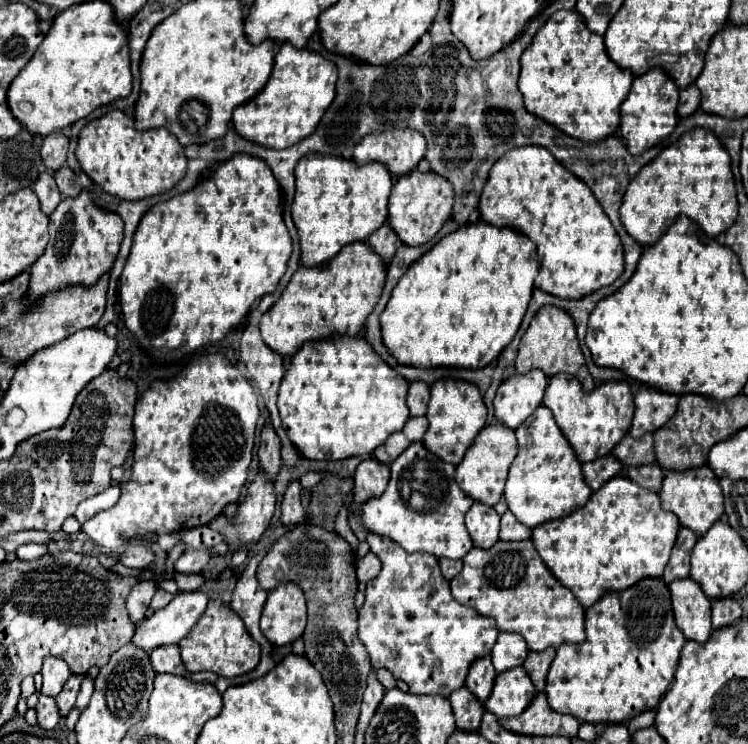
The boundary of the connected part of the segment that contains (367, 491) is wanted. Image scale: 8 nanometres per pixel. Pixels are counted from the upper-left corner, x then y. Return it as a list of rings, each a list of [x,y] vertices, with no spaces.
[[[364,459],[354,473],[354,501],[352,509],[356,511],[368,499],[382,495],[390,479],[390,469],[378,463],[376,459]]]

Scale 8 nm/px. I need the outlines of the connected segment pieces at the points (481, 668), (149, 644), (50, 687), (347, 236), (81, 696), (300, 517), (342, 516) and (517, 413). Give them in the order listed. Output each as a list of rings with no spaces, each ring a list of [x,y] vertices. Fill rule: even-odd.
[[[482,657],[470,667],[470,673],[466,677],[466,687],[478,697],[480,703],[484,703],[492,691],[494,679],[496,679],[496,669],[490,657]]]
[[[178,593],[174,599],[162,609],[156,611],[150,619],[144,619],[138,627],[130,643],[134,647],[150,653],[162,645],[176,645],[200,619],[208,603],[204,593]]]
[[[48,655],[48,657],[44,659],[44,667],[42,667],[42,677],[44,677],[42,695],[56,697],[56,695],[62,691],[62,687],[64,687],[64,683],[68,681],[70,675],[72,675],[72,673],[70,673],[68,665],[66,665],[62,659],[58,659],[58,657],[54,657],[54,655]]]
[[[306,155],[294,169],[296,193],[292,219],[300,235],[302,265],[322,265],[344,245],[364,241],[386,223],[392,175],[380,163],[358,167],[354,161],[328,155]]]
[[[84,675],[82,687],[80,687],[80,693],[78,693],[78,701],[76,701],[76,705],[78,705],[80,709],[84,709],[84,707],[88,705],[92,691],[94,691],[94,681],[92,681],[88,675]]]
[[[294,481],[288,485],[286,489],[286,495],[284,495],[284,501],[280,505],[282,509],[282,525],[286,527],[294,527],[294,525],[302,525],[306,521],[306,511],[302,507],[302,501],[300,501],[300,483]]]
[[[342,507],[342,509],[340,509],[340,513],[338,513],[338,519],[336,519],[336,533],[338,533],[340,537],[344,537],[344,539],[350,543],[350,547],[352,547],[352,553],[354,553],[354,561],[356,561],[358,539],[356,539],[356,537],[354,537],[354,533],[350,531],[350,527],[348,527],[348,521],[346,521],[346,515],[348,515],[348,507]]]
[[[542,371],[514,375],[506,379],[494,397],[494,415],[508,429],[520,427],[542,403],[548,379]]]

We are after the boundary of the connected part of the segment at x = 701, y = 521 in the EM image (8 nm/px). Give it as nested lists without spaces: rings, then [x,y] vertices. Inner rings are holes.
[[[698,467],[688,471],[668,471],[660,489],[660,501],[664,511],[672,511],[682,527],[692,529],[696,535],[704,535],[712,523],[716,523],[724,513],[724,497],[718,485],[718,479],[710,467]]]

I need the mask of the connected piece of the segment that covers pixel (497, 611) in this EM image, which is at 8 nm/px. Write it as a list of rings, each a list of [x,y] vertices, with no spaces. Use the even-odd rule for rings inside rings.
[[[498,541],[492,549],[474,547],[464,555],[464,569],[458,577],[450,581],[452,597],[476,609],[480,615],[488,615],[496,619],[500,631],[518,633],[524,637],[530,651],[544,651],[546,647],[560,647],[564,643],[582,643],[586,639],[584,633],[584,607],[576,601],[572,591],[568,591],[558,579],[548,571],[532,541]]]

